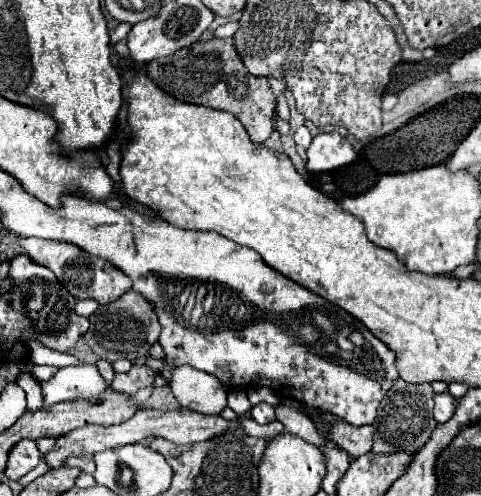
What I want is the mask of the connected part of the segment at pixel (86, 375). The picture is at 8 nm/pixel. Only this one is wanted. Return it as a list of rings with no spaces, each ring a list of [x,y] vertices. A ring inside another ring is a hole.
[[[25,360],[19,369],[22,373],[28,372],[32,377],[40,384],[43,388],[43,396],[45,396],[45,402],[43,406],[51,406],[55,402],[79,400],[79,399],[89,399],[89,400],[99,400],[99,396],[103,396],[103,392],[107,392],[107,382],[103,380],[103,376],[99,374],[99,370],[95,368],[95,365],[91,364],[81,364],[77,366],[67,366],[61,368],[51,380],[47,382],[41,382],[33,376],[33,364]]]

